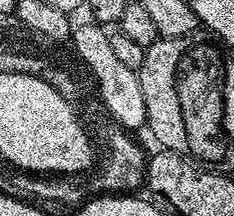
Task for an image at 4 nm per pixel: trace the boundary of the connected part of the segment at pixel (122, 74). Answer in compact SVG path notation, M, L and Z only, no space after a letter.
M96 23L78 24L71 34L71 46L75 57L86 64L86 67L98 83L98 91L106 104L110 118L126 131L137 131L146 124L147 103L143 103L143 91L139 87L137 70L127 67L115 56L111 48L111 36L102 26Z

